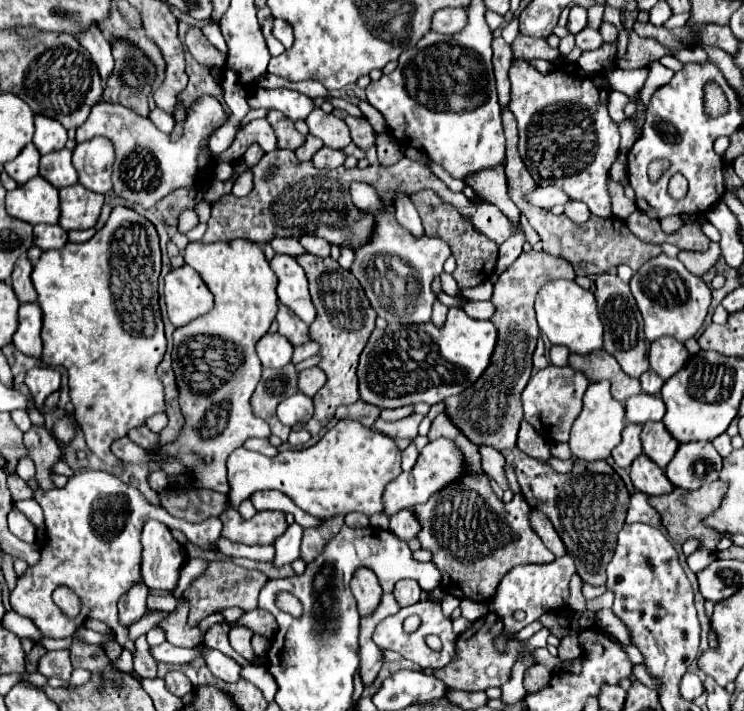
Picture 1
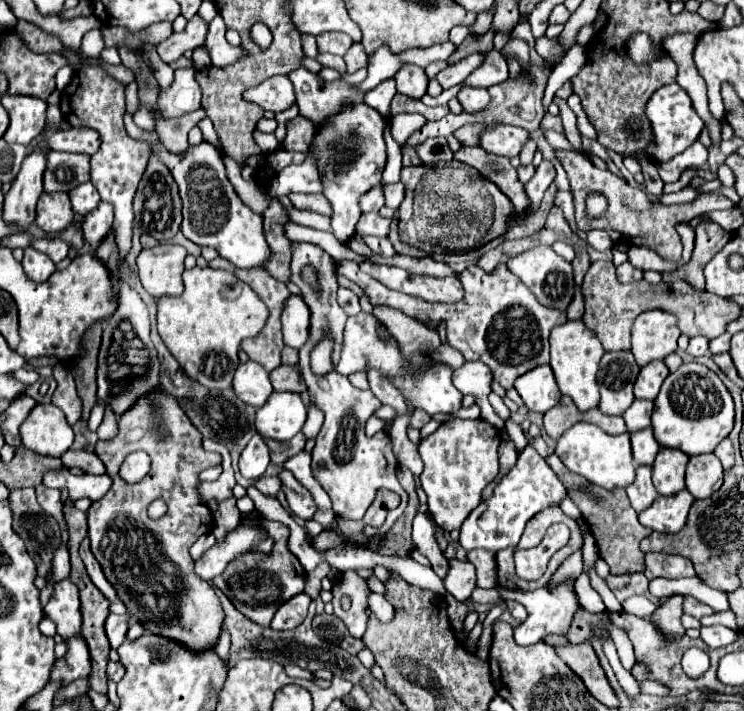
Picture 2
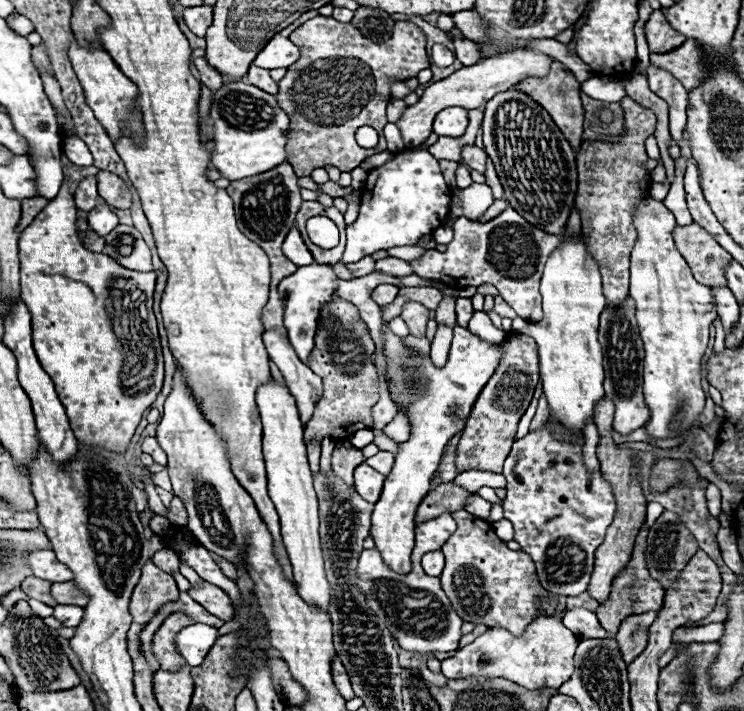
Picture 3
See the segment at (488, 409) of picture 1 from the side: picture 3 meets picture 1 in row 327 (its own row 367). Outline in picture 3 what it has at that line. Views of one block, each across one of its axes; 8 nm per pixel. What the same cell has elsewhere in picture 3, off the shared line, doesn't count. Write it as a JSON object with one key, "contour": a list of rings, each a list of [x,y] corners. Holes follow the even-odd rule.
{"contour":[[[512,332],[500,348],[502,358],[492,374],[492,378],[484,384],[482,392],[478,394],[472,412],[468,416],[462,440],[456,450],[456,470],[488,470],[488,472],[502,472],[502,464],[510,446],[514,442],[516,426],[520,416],[526,412],[532,392],[538,384],[538,352],[536,342],[526,334]]]}

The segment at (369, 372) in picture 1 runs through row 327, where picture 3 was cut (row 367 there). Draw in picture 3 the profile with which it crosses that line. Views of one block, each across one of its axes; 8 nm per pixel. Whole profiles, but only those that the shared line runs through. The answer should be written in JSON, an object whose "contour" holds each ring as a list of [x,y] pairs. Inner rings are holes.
{"contour":[[[384,322],[384,332],[386,332],[386,358],[388,358],[388,366],[386,366],[388,388],[392,400],[398,406],[400,404],[406,406],[400,410],[410,414],[410,422],[414,422],[414,426],[412,426],[410,440],[400,444],[394,468],[388,474],[382,496],[374,506],[372,538],[386,566],[398,574],[408,574],[412,570],[410,554],[414,548],[414,526],[416,526],[414,514],[418,502],[422,502],[422,498],[430,490],[430,480],[438,468],[444,446],[450,442],[454,434],[458,434],[464,428],[476,396],[480,394],[482,386],[488,382],[490,374],[494,372],[494,366],[498,364],[500,358],[500,346],[482,342],[466,328],[456,326],[448,362],[444,368],[436,368],[430,362],[430,358],[422,358],[406,350],[402,346],[402,338],[394,336],[386,328],[386,322]]]}

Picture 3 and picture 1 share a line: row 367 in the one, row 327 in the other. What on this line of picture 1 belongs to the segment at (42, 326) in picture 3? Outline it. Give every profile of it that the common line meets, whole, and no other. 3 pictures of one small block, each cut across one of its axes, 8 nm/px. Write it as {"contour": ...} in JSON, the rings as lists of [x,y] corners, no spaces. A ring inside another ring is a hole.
{"contour":[[[116,206],[104,224],[102,230],[94,234],[84,244],[68,242],[60,250],[42,252],[38,264],[32,272],[32,282],[38,292],[38,304],[42,308],[42,364],[44,366],[64,366],[68,370],[68,386],[70,400],[74,404],[74,416],[78,416],[78,424],[86,436],[86,444],[104,464],[118,466],[122,464],[110,450],[112,442],[128,436],[128,432],[136,426],[144,426],[150,416],[166,410],[164,402],[164,386],[156,376],[156,366],[162,362],[166,352],[164,328],[154,330],[150,338],[136,336],[130,332],[130,314],[120,306],[122,290],[112,290],[110,284],[110,236],[114,236],[114,228],[122,228],[122,224],[150,224],[146,218],[136,214],[130,208]]]}

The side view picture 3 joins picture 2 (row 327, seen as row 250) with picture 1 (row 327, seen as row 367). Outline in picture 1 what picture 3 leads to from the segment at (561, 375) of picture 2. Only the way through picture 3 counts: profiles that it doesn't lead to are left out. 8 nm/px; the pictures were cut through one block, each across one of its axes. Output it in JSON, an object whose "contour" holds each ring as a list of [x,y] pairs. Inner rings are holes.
{"contour":[[[552,280],[536,298],[536,318],[542,334],[548,336],[550,344],[566,346],[574,354],[586,356],[602,348],[602,322],[596,310],[596,298],[592,292],[580,288],[574,280]]]}

